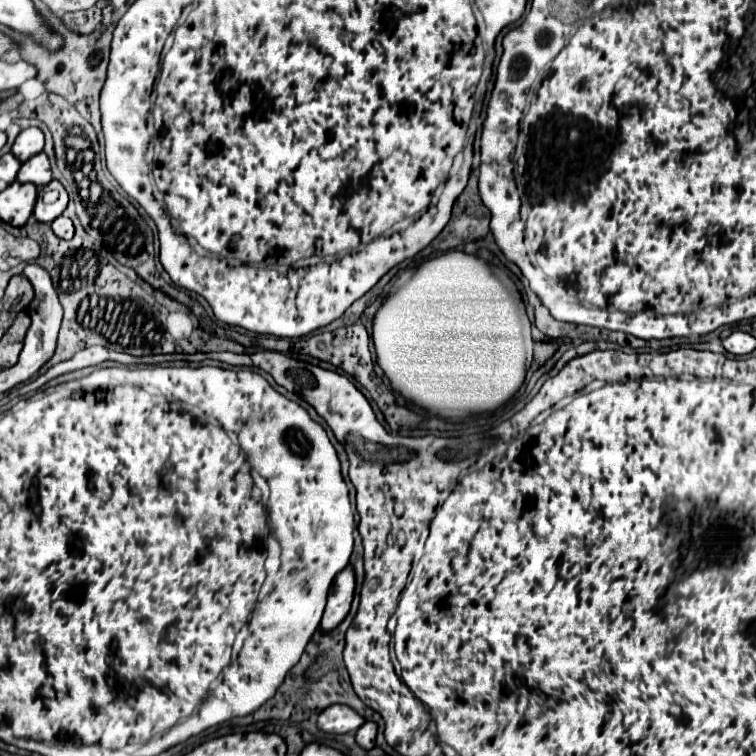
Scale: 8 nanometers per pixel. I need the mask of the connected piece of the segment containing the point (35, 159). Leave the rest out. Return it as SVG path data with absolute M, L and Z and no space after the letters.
M44 152L32 156L30 160L26 160L18 172L18 182L30 182L36 188L46 186L52 180L52 172L50 172L50 162L48 156Z

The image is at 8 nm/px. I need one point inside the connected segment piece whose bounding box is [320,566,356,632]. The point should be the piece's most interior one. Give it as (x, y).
(340, 596)

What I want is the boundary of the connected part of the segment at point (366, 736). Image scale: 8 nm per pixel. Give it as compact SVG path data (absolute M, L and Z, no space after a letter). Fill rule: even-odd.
M364 722L356 732L356 742L364 750L372 750L374 748L374 738L376 738L376 724L374 722Z

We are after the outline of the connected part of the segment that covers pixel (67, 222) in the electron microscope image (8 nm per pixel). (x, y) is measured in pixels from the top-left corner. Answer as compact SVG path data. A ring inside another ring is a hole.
M58 216L52 222L52 230L58 238L64 238L64 240L70 240L74 236L74 226L72 226L72 220L68 216Z

